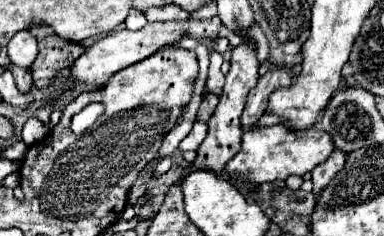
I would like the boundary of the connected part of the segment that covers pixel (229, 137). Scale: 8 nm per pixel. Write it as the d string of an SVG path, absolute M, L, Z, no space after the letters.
M253 38L243 40L237 48L231 50L231 70L227 72L227 82L219 100L219 106L215 108L211 120L209 120L209 134L203 140L203 144L197 150L197 158L191 168L205 168L213 172L223 172L225 164L239 152L241 148L241 112L245 106L245 98L249 90L259 80L259 60L257 60L257 42Z

